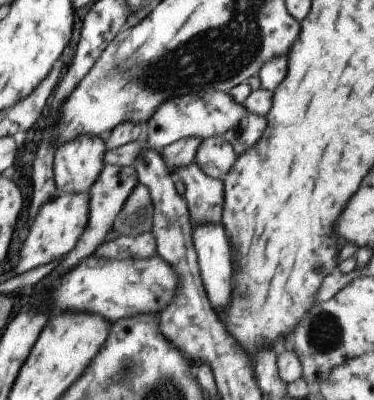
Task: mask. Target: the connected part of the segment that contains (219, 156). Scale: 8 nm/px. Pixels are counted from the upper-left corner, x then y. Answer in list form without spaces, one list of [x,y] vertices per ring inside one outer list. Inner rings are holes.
[[[213,136],[201,141],[194,162],[206,176],[224,180],[236,157],[232,145],[223,136]]]

